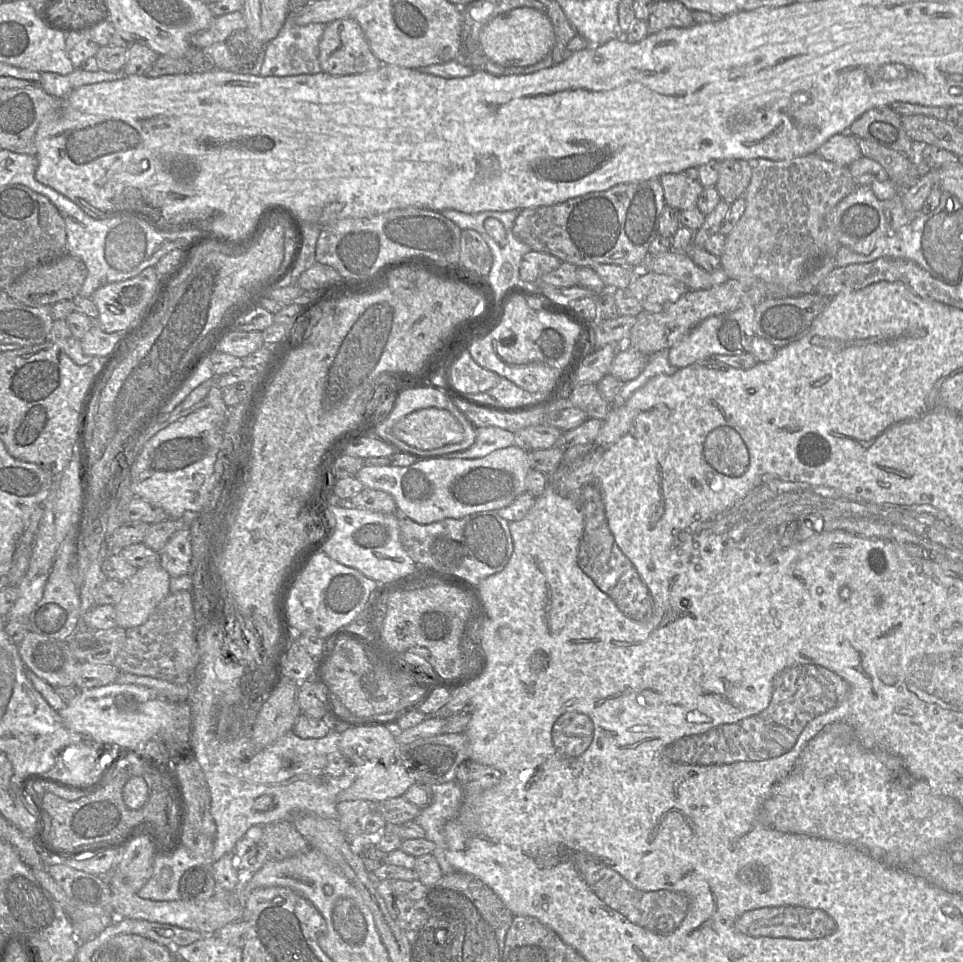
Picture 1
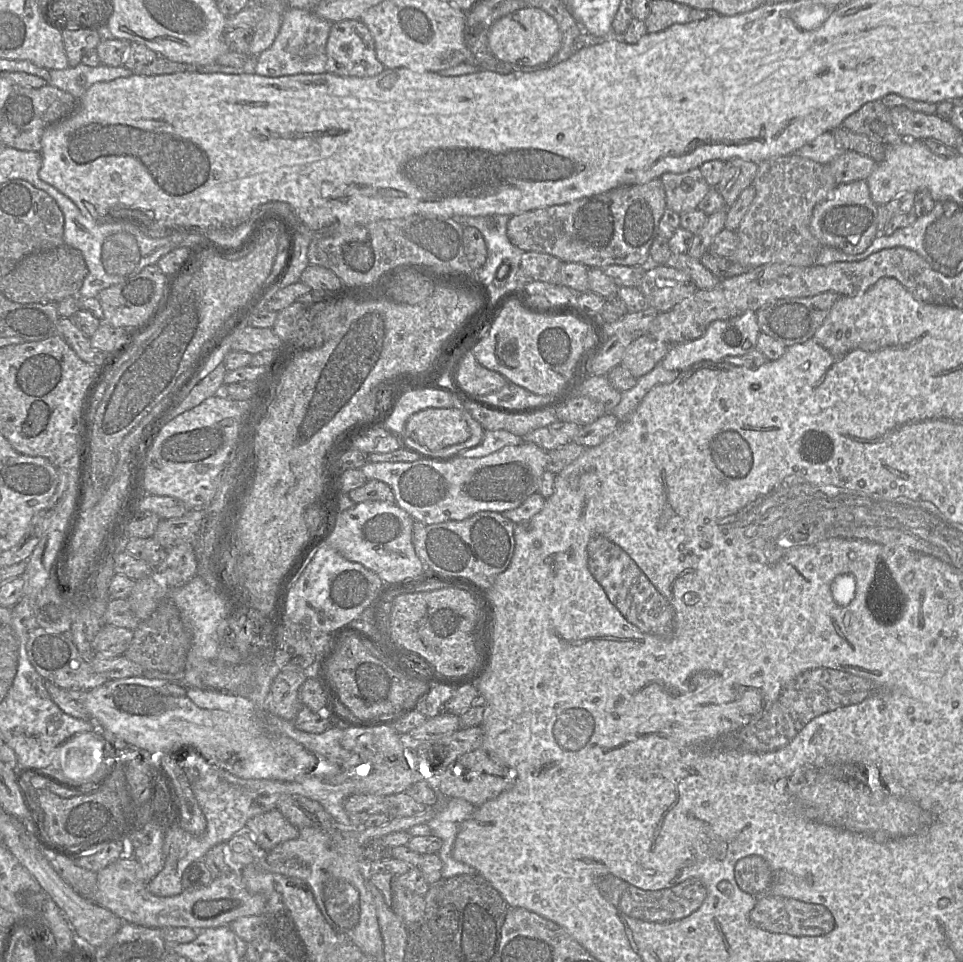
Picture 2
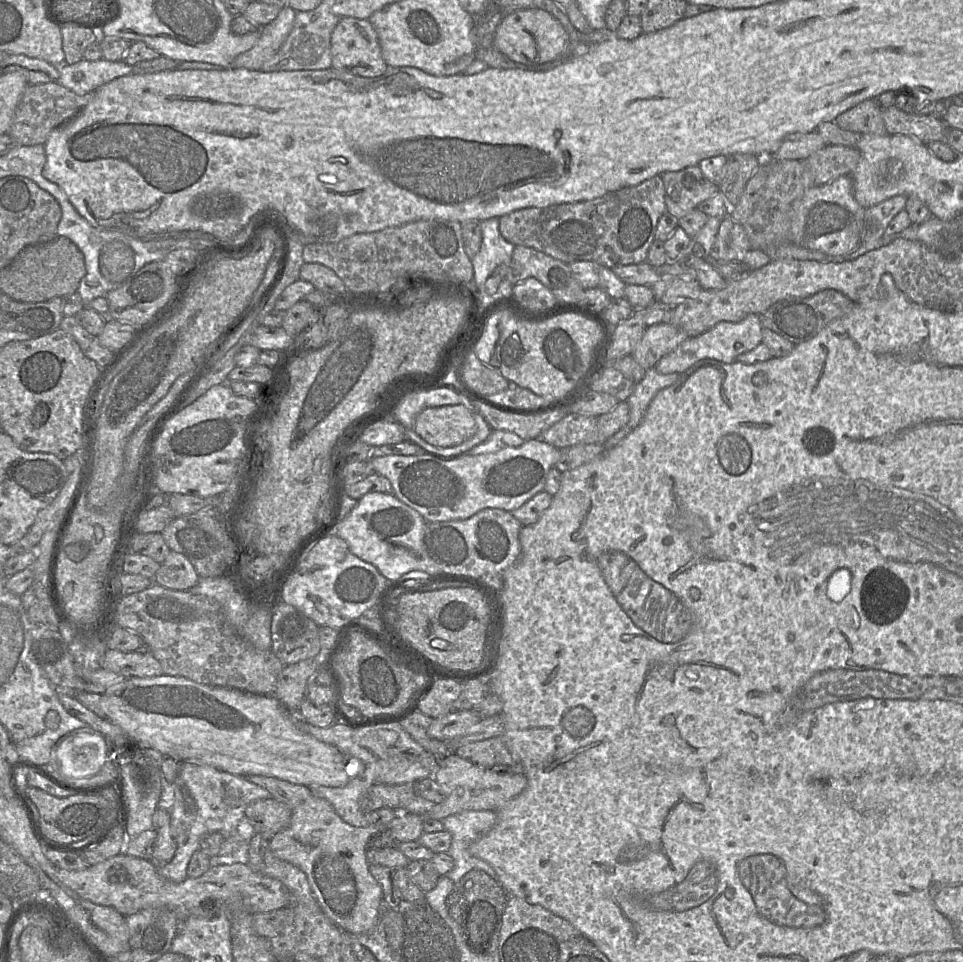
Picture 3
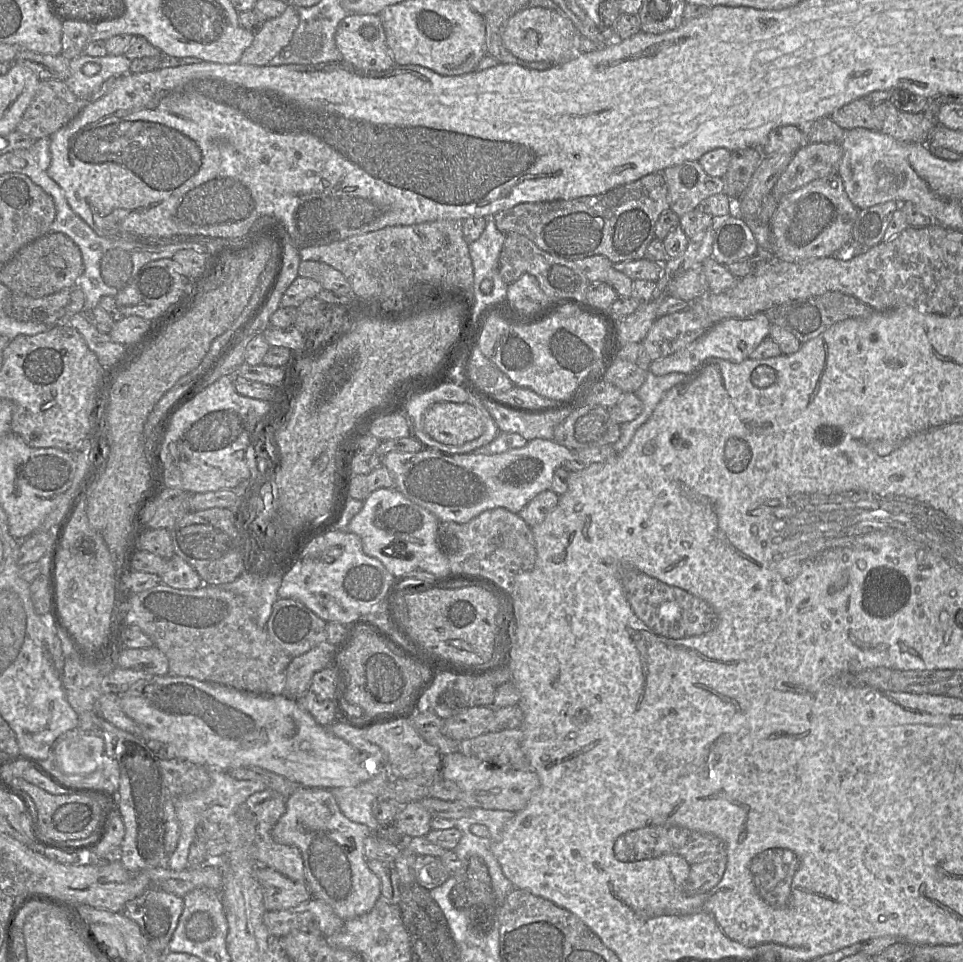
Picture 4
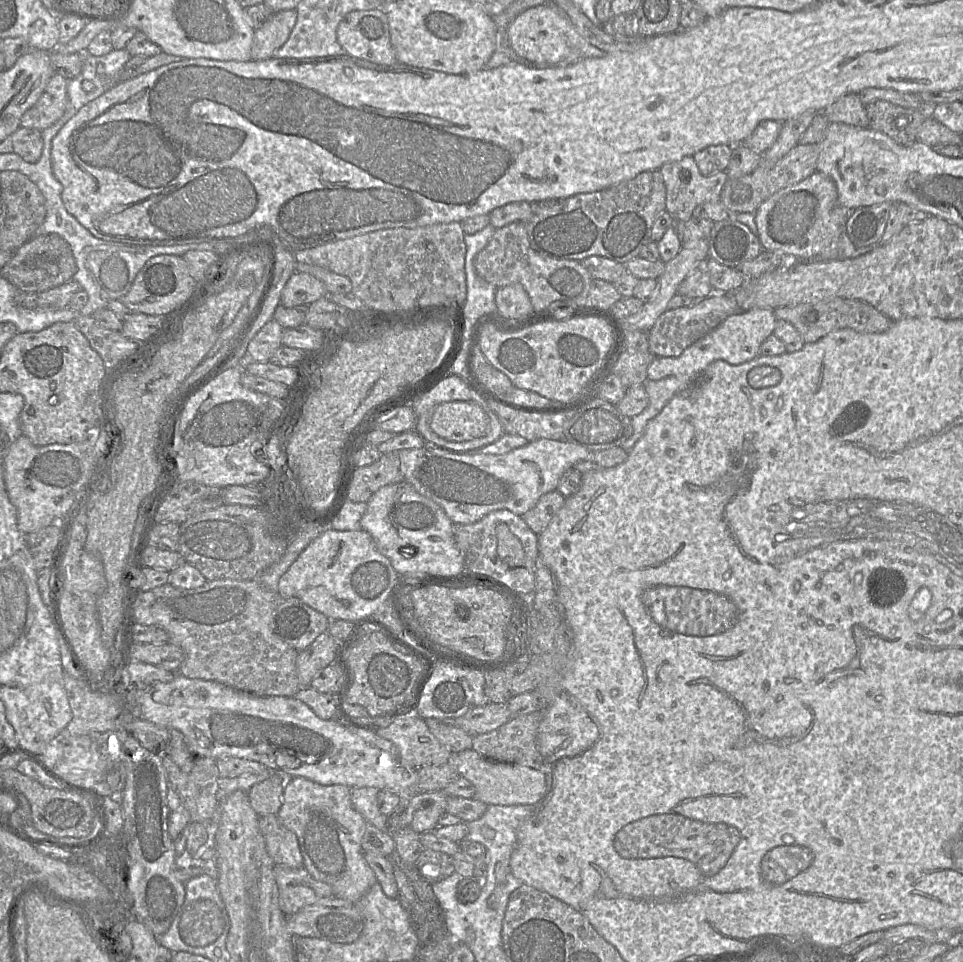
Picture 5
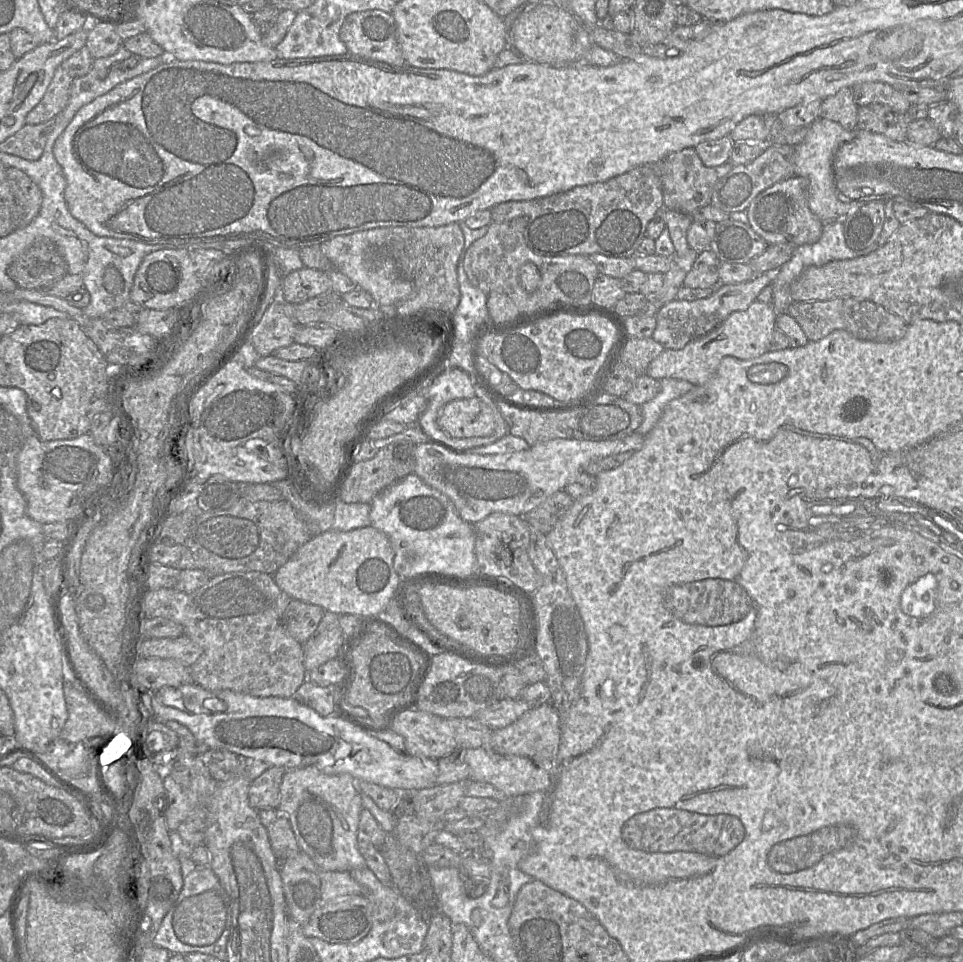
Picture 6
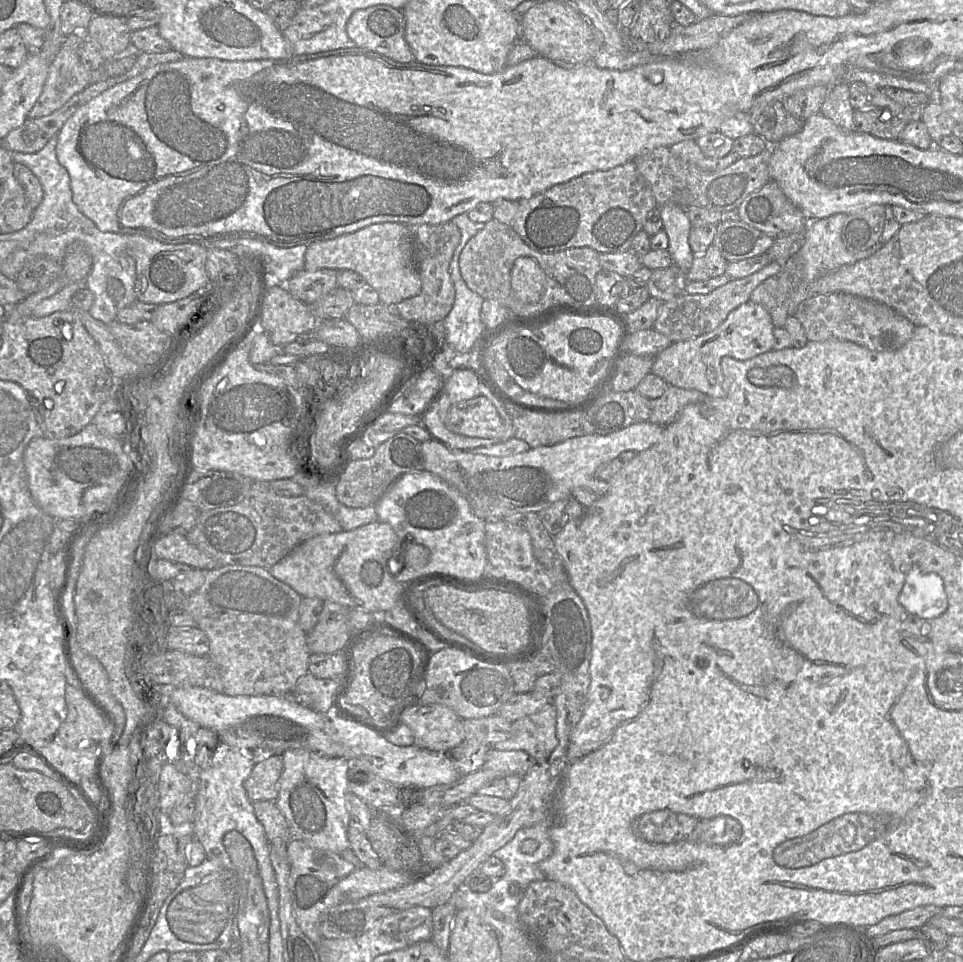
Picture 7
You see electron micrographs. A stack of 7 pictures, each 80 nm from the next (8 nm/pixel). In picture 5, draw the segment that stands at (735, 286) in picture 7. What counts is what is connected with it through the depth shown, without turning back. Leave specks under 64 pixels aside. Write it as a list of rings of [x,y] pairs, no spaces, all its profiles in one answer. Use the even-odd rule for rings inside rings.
[[[712,293],[702,302],[666,310],[649,330],[649,351],[656,357],[678,357],[696,341],[716,329],[726,318],[741,313],[732,293]]]

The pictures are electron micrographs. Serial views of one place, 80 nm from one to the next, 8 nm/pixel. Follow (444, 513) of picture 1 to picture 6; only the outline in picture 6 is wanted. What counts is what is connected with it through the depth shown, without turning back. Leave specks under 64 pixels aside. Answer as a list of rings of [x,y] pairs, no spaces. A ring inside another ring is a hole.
[[[639,432],[622,439],[604,441],[557,438],[541,441],[527,450],[495,455],[455,454],[425,442],[415,447],[414,473],[425,484],[446,495],[459,516],[474,525],[492,513],[523,516],[555,492],[574,483],[590,461],[637,451],[644,440],[645,436]]]

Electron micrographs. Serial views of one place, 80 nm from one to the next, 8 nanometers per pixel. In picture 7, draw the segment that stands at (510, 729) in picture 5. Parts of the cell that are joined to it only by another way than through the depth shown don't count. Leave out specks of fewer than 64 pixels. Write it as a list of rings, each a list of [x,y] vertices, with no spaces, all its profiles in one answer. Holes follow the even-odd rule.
[[[551,702],[538,712],[514,721],[510,737],[492,747],[506,751],[521,750],[534,762],[547,761],[558,745],[556,724],[557,711]]]

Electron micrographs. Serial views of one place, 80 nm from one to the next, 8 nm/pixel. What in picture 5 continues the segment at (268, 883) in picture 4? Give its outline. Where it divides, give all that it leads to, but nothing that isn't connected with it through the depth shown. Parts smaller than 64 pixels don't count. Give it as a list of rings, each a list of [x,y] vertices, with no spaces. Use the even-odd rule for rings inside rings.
[[[275,865],[274,876],[279,891],[279,907],[285,915],[295,914],[321,898],[334,896],[328,884],[314,879],[303,866]]]

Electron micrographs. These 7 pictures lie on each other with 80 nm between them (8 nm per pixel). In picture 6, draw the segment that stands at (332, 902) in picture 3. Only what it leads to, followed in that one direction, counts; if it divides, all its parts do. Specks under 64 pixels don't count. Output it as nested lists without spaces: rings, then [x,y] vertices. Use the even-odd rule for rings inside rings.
[[[316,766],[286,769],[280,785],[278,810],[288,818],[300,850],[324,871],[351,871],[365,867],[359,851],[360,793],[350,774],[328,775]]]

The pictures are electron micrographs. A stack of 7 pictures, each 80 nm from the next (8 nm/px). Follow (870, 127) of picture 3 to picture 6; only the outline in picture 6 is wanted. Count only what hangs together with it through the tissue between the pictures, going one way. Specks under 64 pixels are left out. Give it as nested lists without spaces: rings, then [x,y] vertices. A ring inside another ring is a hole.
[[[842,88],[835,95],[825,98],[820,106],[820,117],[839,123],[844,129],[857,128],[858,106],[851,88]]]

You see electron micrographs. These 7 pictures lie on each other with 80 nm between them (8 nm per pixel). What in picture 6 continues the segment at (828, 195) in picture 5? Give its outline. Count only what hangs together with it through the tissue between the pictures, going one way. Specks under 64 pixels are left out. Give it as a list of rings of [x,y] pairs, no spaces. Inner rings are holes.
[[[800,176],[775,183],[761,192],[747,208],[748,225],[769,245],[792,244],[798,247],[817,242],[824,222],[809,208],[808,188],[808,180]]]

